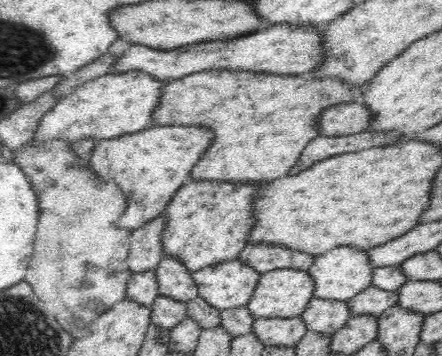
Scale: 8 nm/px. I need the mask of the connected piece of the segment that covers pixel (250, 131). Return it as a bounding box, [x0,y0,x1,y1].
[151,69,369,183]

